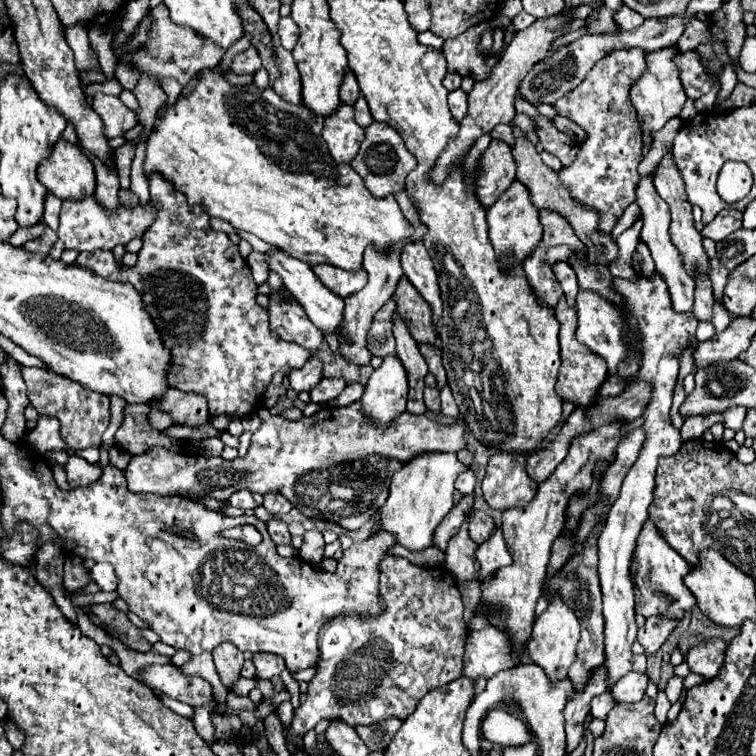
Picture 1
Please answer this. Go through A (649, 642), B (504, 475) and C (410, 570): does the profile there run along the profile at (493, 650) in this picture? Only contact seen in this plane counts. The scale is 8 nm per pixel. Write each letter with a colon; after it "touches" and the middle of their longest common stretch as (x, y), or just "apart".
A: apart
B: apart
C: touches (463, 651)

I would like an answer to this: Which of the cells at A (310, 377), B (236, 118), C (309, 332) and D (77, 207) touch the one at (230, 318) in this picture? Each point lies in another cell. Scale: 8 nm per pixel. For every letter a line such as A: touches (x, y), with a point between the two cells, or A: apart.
A: touches (300, 367)
B: touches (180, 192)
C: touches (285, 339)
D: touches (155, 217)

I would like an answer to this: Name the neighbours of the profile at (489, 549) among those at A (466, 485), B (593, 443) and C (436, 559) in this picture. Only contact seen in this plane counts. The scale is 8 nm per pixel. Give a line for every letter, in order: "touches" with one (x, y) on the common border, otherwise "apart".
A: apart
B: touches (508, 551)
C: apart

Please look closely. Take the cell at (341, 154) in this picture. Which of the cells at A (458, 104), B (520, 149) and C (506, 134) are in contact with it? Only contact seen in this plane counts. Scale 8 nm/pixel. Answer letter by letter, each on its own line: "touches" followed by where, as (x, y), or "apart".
A: apart
B: apart
C: apart

